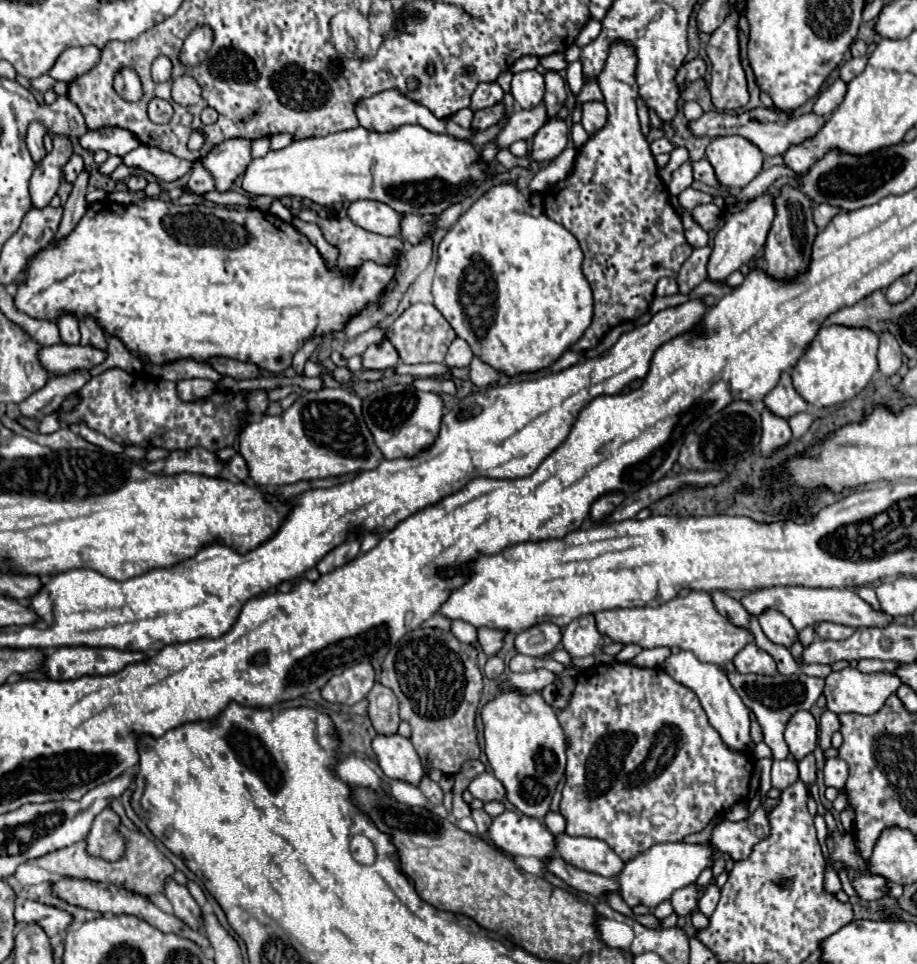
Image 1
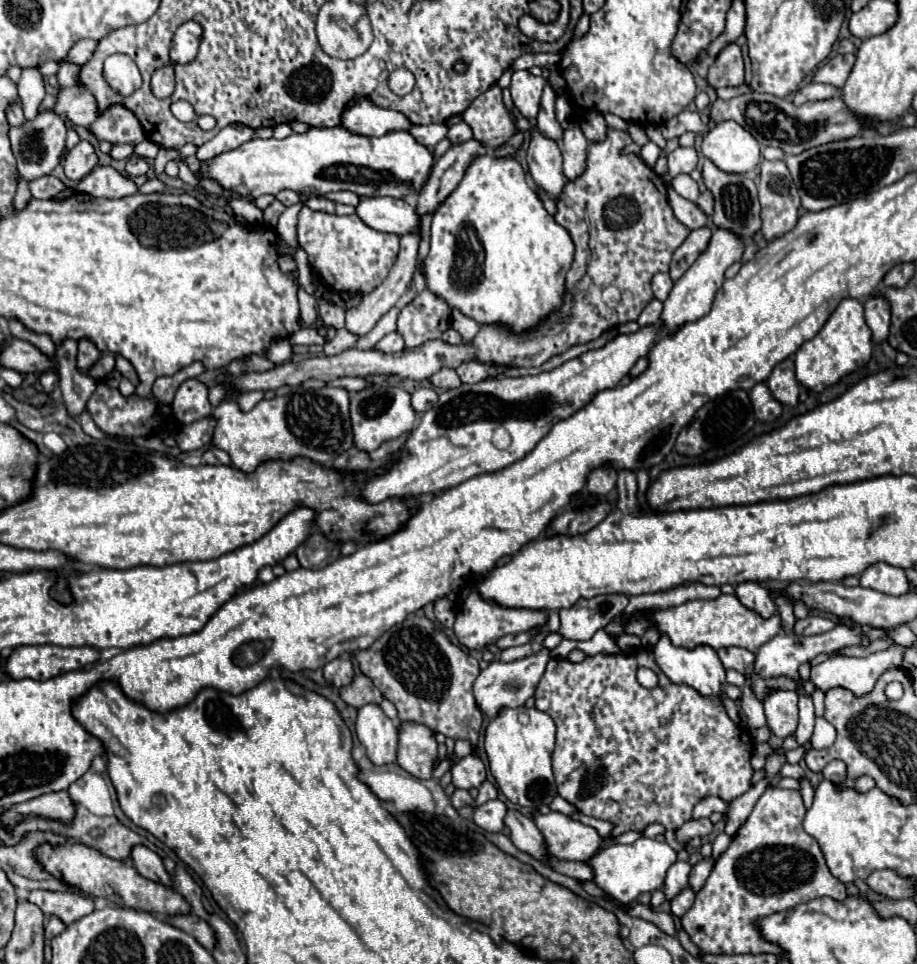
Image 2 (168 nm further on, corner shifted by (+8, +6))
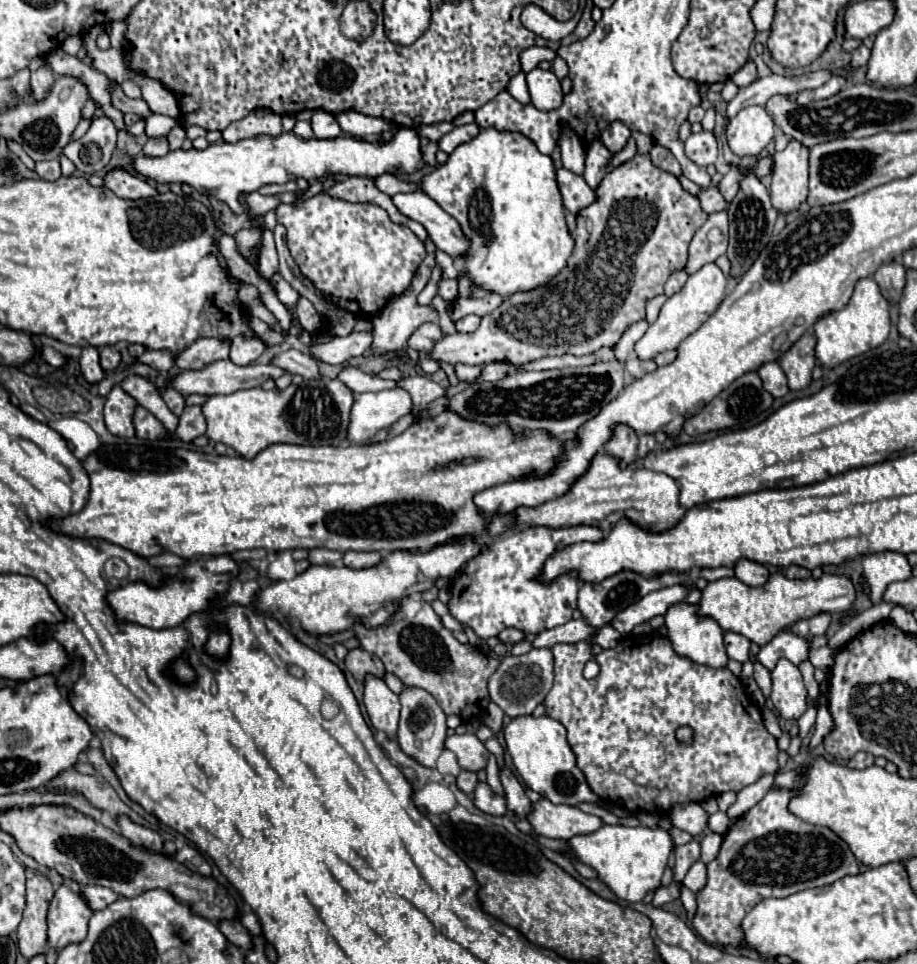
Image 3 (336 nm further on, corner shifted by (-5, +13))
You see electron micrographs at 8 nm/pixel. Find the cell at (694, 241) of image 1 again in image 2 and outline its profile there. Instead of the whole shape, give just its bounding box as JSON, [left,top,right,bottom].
[668,187,708,229]

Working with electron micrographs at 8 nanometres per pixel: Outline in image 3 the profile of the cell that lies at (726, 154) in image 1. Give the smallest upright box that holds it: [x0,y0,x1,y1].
[725,106,775,158]

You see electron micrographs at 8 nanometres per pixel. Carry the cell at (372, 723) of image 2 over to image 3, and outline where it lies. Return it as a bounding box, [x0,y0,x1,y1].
[365,676,399,740]

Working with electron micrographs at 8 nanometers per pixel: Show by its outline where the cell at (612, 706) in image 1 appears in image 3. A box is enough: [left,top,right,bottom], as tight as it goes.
[545,634,777,814]

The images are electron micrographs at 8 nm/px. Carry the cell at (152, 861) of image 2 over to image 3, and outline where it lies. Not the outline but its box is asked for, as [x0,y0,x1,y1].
[117,816,163,854]

